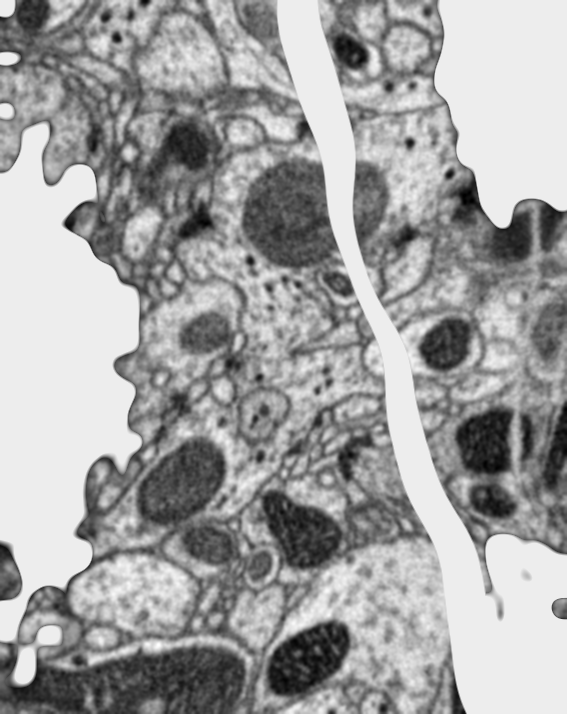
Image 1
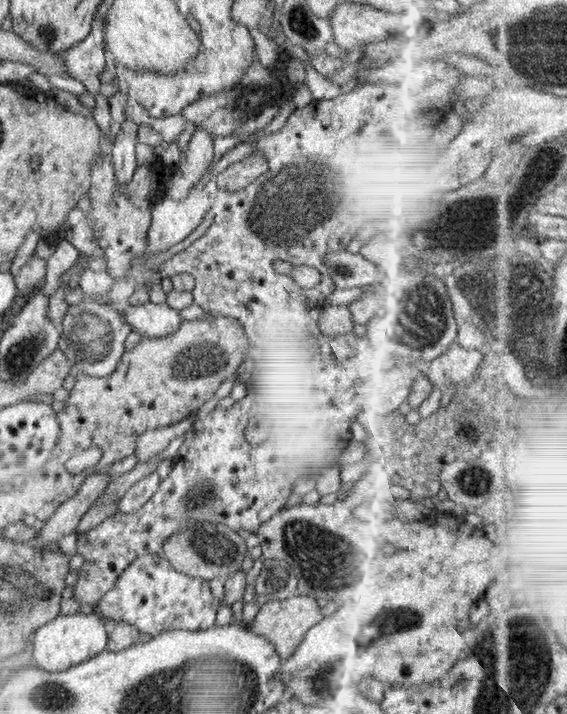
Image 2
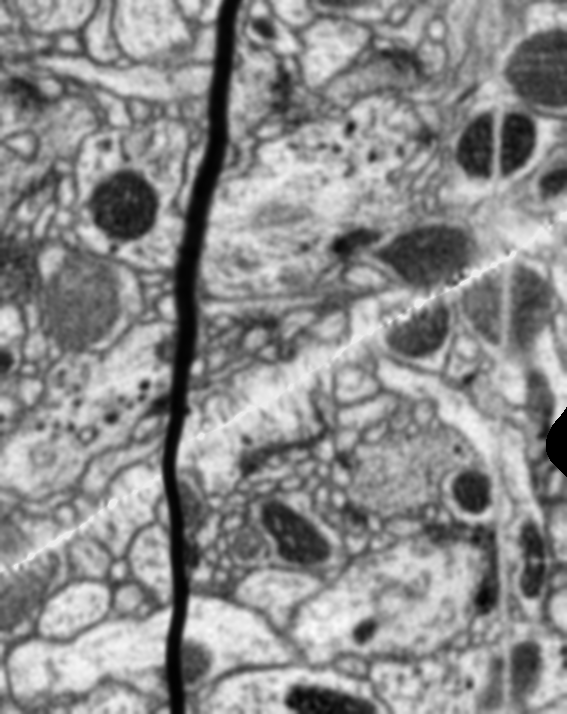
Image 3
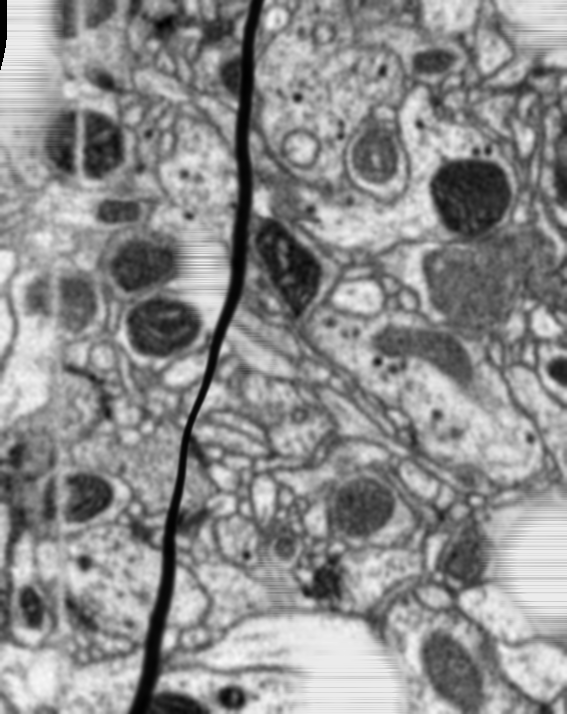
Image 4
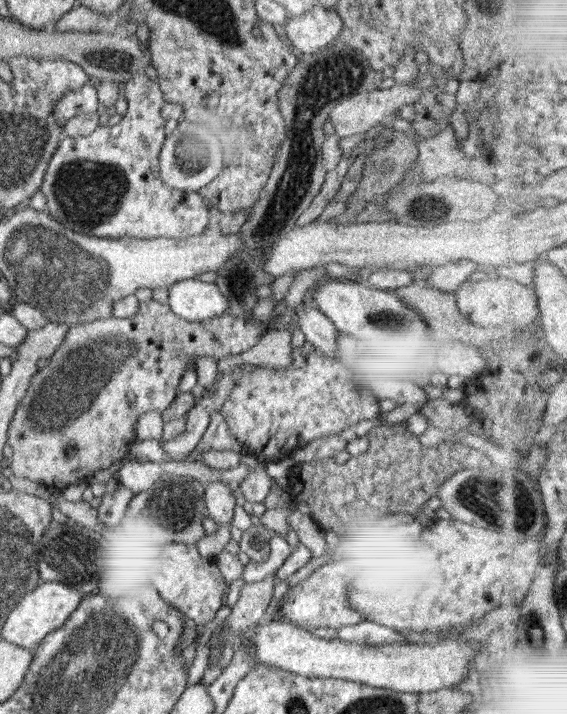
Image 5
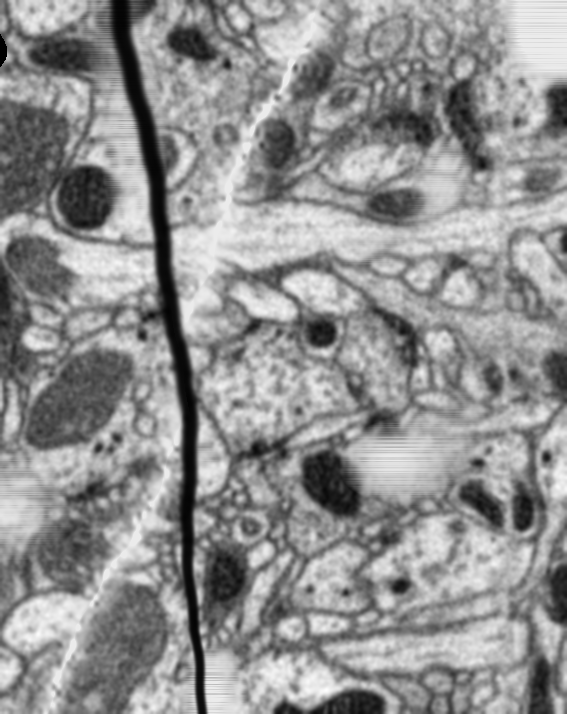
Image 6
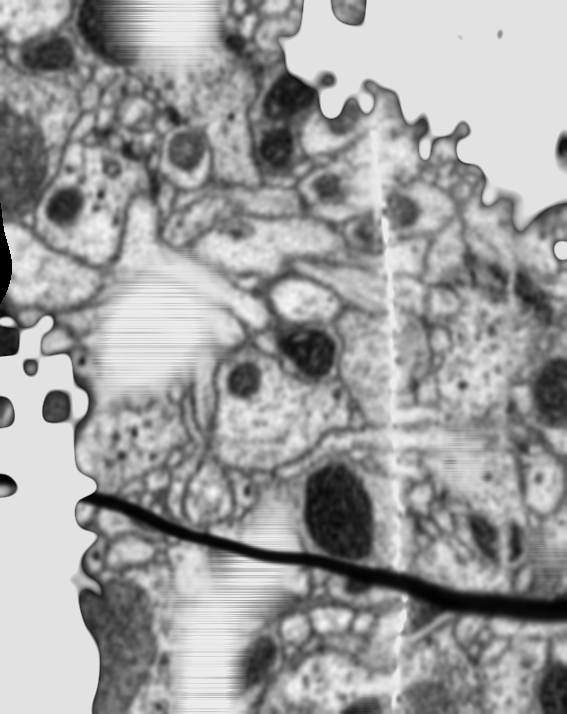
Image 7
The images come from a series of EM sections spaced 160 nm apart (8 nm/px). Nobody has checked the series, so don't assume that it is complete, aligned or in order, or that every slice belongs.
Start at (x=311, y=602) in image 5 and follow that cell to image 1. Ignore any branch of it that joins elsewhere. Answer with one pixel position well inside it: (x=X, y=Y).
(x=258, y=617)

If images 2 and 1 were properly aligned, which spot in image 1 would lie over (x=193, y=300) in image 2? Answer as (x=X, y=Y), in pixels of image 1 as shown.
(x=182, y=276)

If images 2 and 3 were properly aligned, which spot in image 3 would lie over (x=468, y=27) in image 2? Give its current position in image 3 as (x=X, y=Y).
(x=465, y=51)

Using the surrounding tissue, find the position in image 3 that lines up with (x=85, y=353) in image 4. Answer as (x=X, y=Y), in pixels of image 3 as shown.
(x=476, y=346)

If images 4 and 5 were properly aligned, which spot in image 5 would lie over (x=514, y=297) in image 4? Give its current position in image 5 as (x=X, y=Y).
(x=31, y=300)

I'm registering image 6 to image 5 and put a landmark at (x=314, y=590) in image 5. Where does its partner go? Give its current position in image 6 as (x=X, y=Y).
(x=302, y=583)

